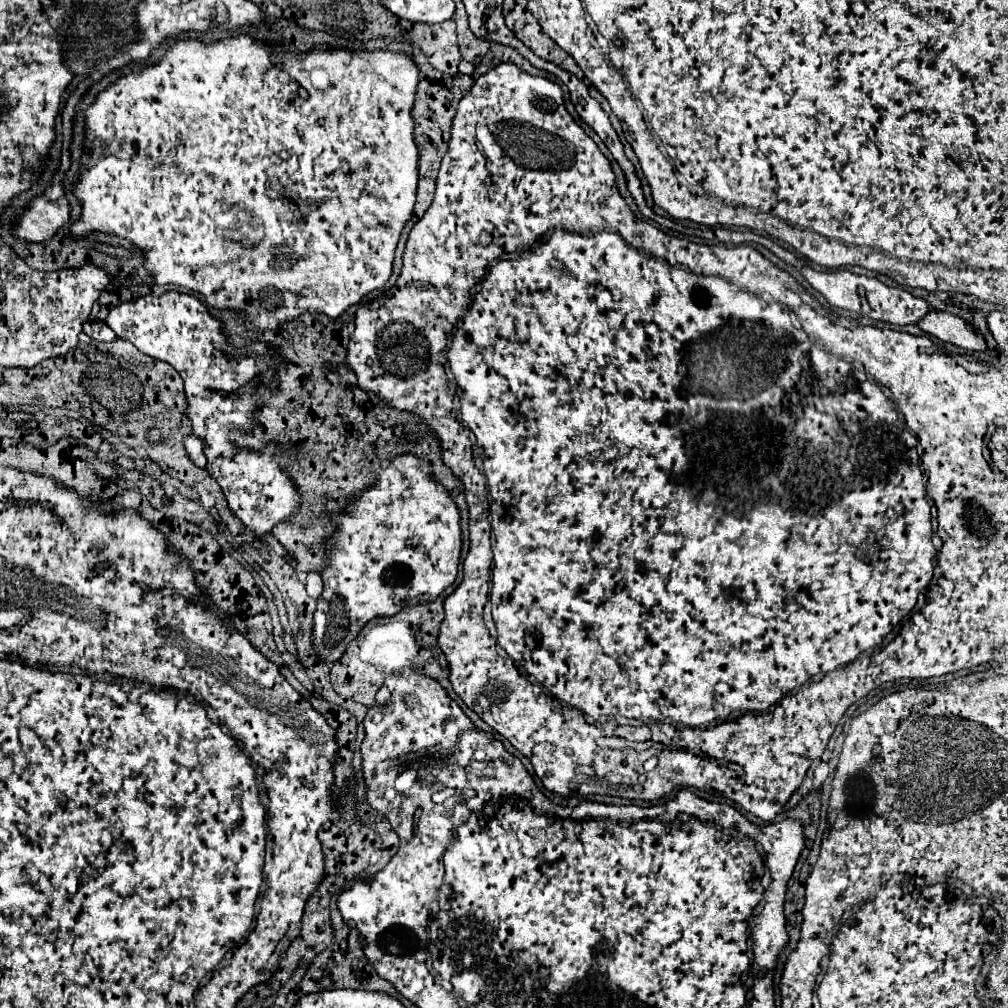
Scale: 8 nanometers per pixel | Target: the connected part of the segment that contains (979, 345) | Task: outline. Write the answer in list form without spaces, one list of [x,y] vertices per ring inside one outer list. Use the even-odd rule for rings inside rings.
[[[931,310],[923,320],[919,320],[919,328],[947,344],[955,344],[965,350],[973,350],[973,352],[987,350],[985,338],[979,334],[979,330],[975,330],[963,318],[953,316],[949,312]]]

